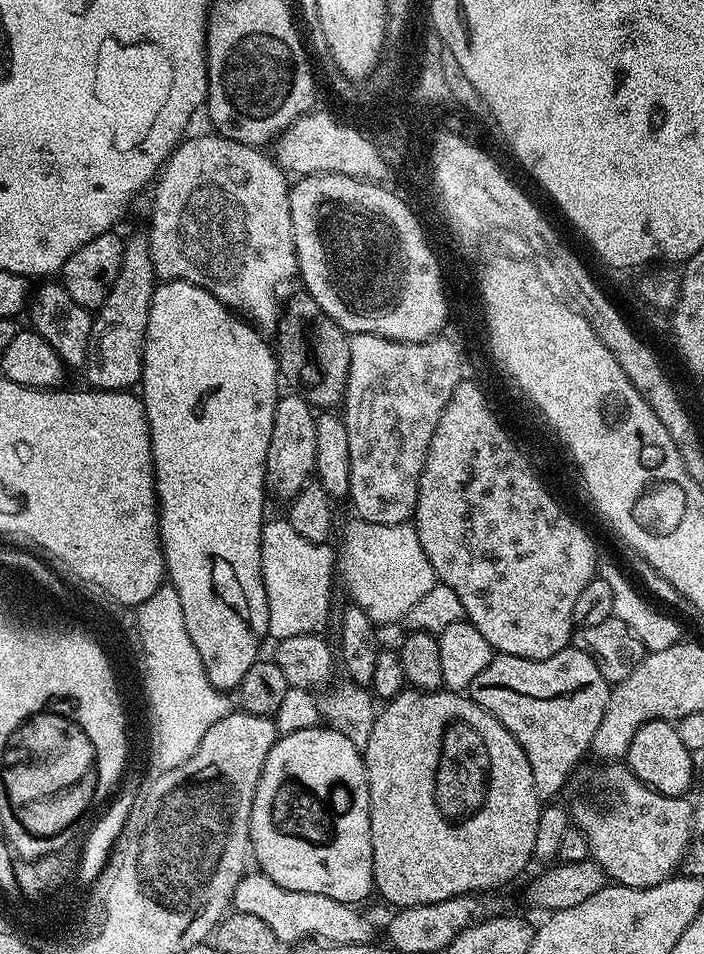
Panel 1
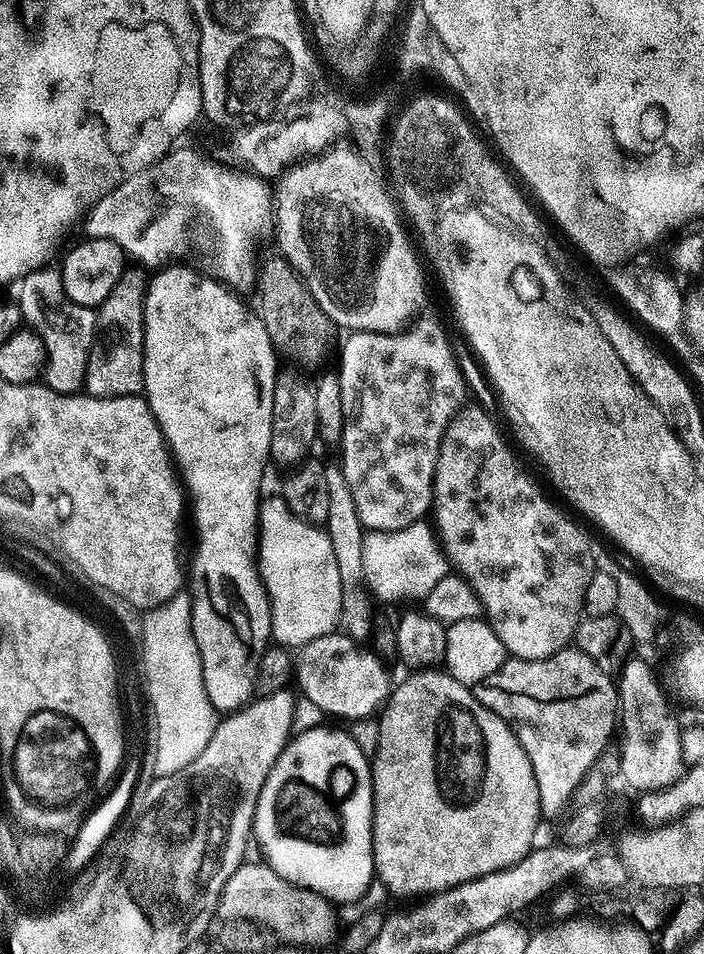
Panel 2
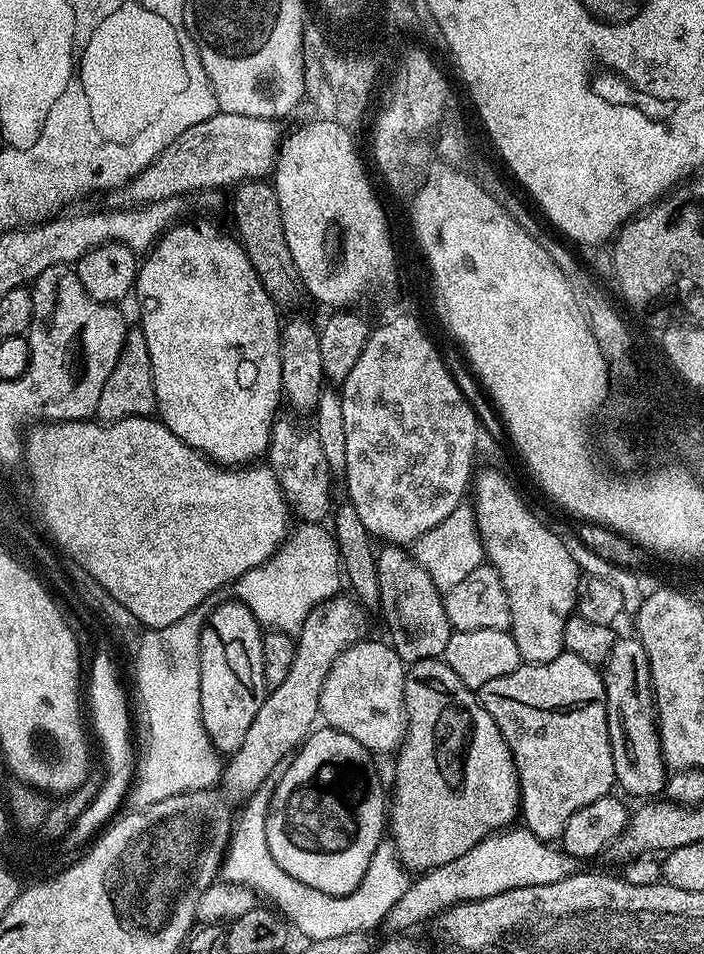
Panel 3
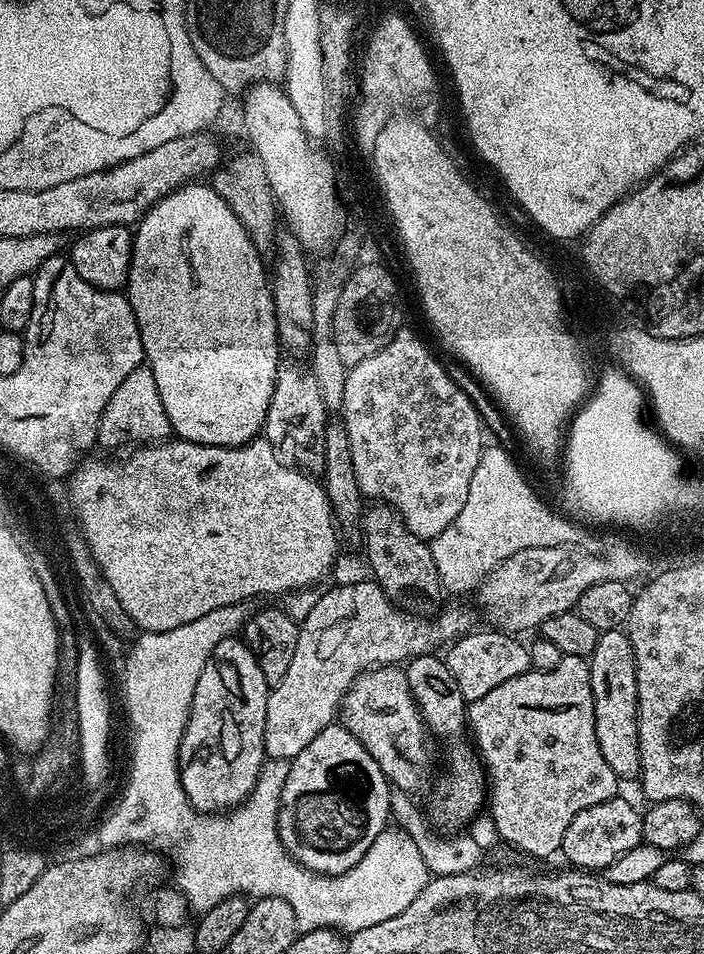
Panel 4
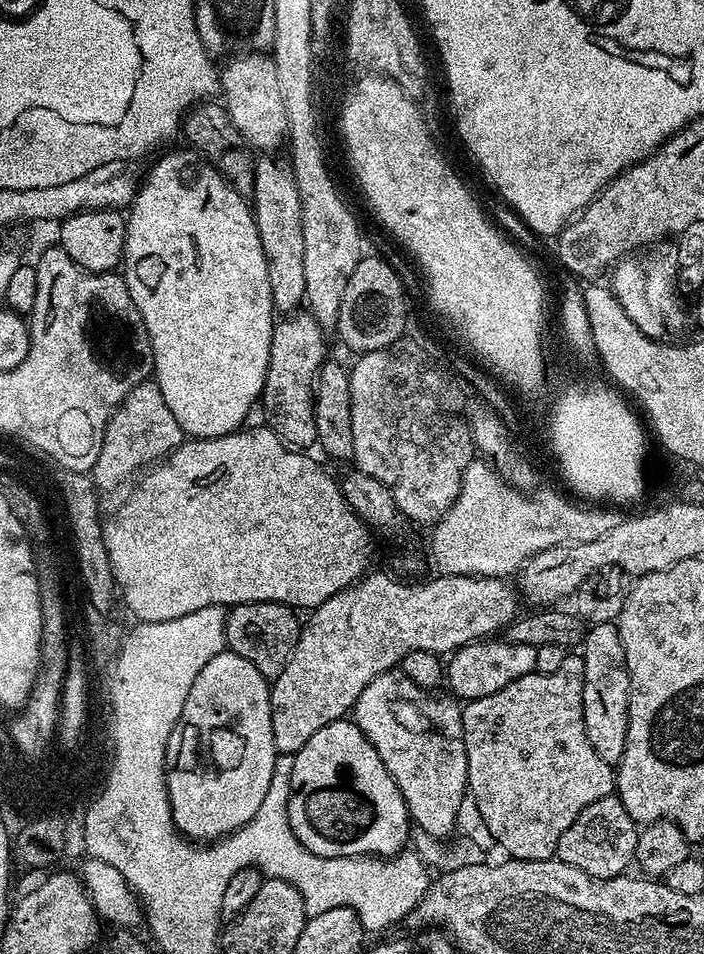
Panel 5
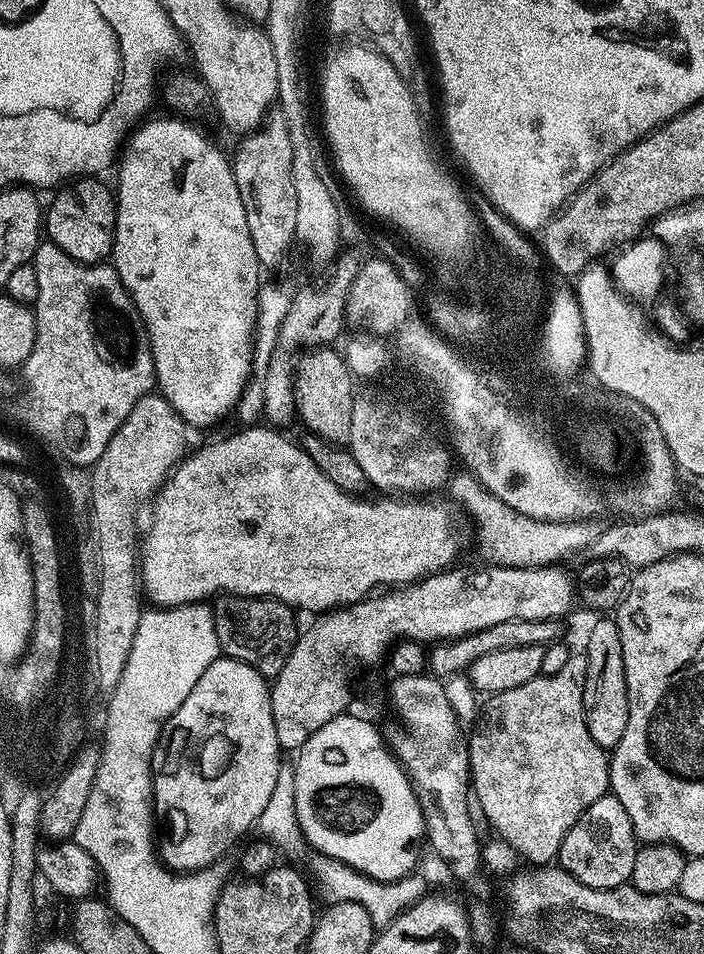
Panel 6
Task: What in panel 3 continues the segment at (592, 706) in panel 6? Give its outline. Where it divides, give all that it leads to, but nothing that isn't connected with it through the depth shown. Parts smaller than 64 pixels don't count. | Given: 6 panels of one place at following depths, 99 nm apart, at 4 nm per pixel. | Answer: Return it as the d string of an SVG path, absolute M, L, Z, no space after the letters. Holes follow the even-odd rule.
M617 639L614 650L610 650L610 658L602 666L610 750L619 791L629 792L632 796L644 796L640 798L656 798L665 791L666 765L660 749L660 731L656 728L652 675L646 650L640 645L639 639L631 639Z

